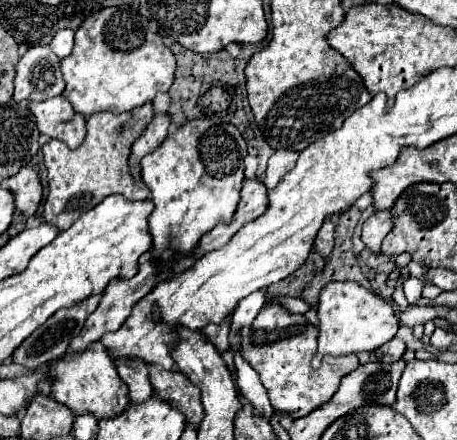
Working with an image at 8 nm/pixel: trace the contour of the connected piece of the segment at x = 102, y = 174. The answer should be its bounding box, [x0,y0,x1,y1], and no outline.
[43,103,151,231]

